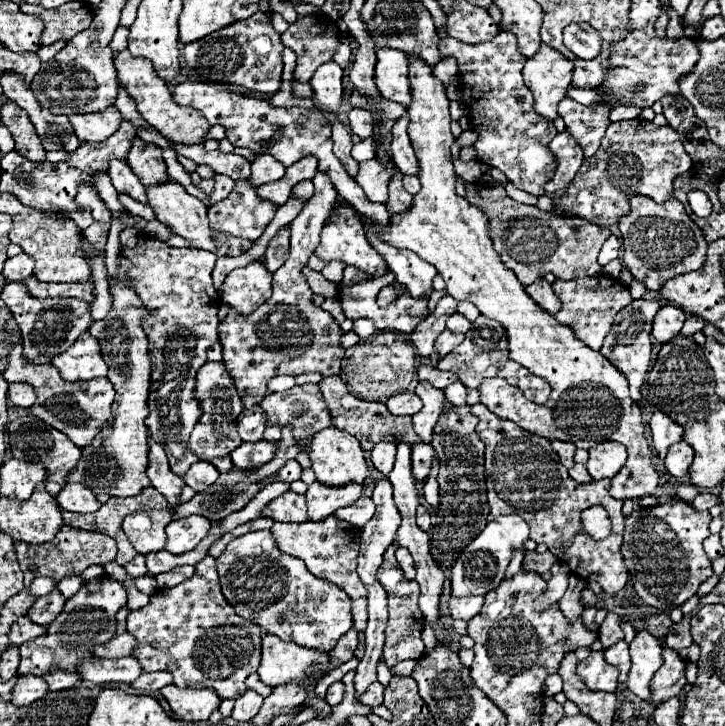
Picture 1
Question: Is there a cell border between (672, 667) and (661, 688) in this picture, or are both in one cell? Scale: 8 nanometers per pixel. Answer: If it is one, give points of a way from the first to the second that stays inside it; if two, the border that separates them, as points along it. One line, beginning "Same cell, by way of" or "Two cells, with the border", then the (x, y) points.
Same cell, by way of (666, 678)

